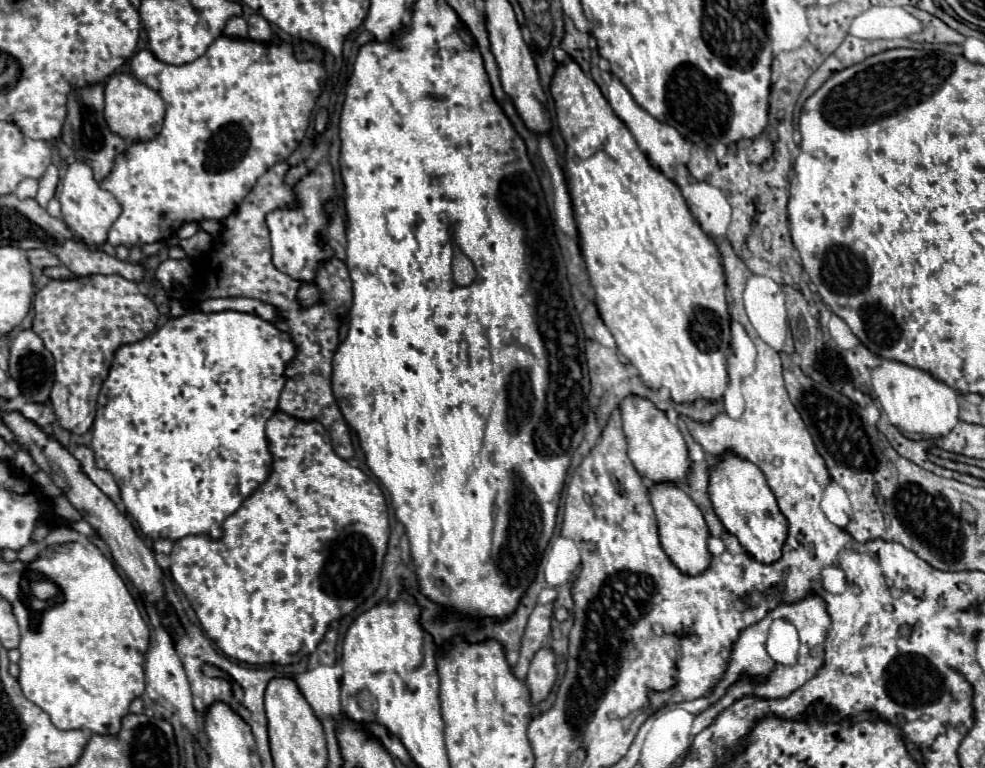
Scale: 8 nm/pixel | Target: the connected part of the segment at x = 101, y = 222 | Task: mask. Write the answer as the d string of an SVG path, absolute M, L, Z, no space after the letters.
M75 161L69 165L65 177L63 177L63 189L59 195L61 203L61 215L69 231L75 239L81 239L89 247L99 247L107 241L109 227L117 221L121 215L121 205L117 205L117 199L111 193L105 193L97 181L93 181L93 173L89 173L87 165L81 165L81 161Z

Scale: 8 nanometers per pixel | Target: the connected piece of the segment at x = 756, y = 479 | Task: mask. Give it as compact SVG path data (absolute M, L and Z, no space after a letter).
M725 451L709 469L709 497L723 527L739 539L751 557L761 563L773 563L777 557L781 557L787 521L781 515L777 501L765 481L765 475L757 465L739 457L735 451Z

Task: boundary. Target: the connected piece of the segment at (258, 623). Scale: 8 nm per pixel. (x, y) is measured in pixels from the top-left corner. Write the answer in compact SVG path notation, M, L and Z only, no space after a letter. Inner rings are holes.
M277 411L265 427L265 435L269 441L269 451L273 455L273 465L271 465L271 475L267 477L265 483L261 483L245 501L243 505L223 521L223 537L221 539L209 539L209 535L189 535L183 539L175 541L175 547L171 551L171 576L175 583L183 589L187 595L191 607L199 615L197 619L201 621L201 627L209 635L209 639L215 641L215 645L227 655L243 663L251 665L263 665L263 663L279 663L279 665L289 665L297 663L299 659L307 657L313 653L313 649L321 643L329 623L333 619L341 619L347 613L351 613L361 601L373 595L373 591L379 585L379 575L381 575L381 565L383 557L387 551L387 541L389 541L389 519L387 519L387 503L385 497L379 489L379 485L367 477L361 469L349 465L345 459L337 457L333 447L331 447L331 437L327 429L319 421L297 421L295 417L289 417L287 413Z

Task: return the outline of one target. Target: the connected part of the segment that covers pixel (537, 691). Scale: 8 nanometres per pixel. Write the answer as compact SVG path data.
M543 647L531 659L531 667L525 677L525 685L529 687L531 701L541 703L551 693L555 679L557 679L555 653L549 647Z

